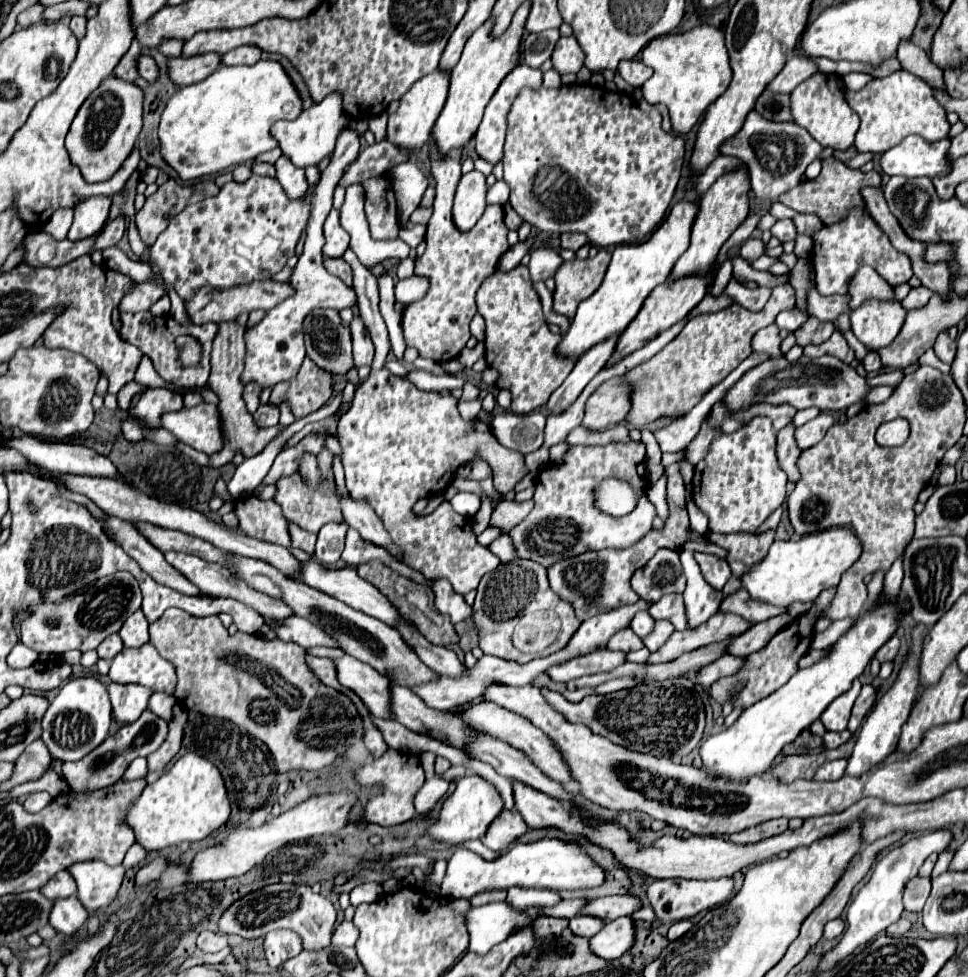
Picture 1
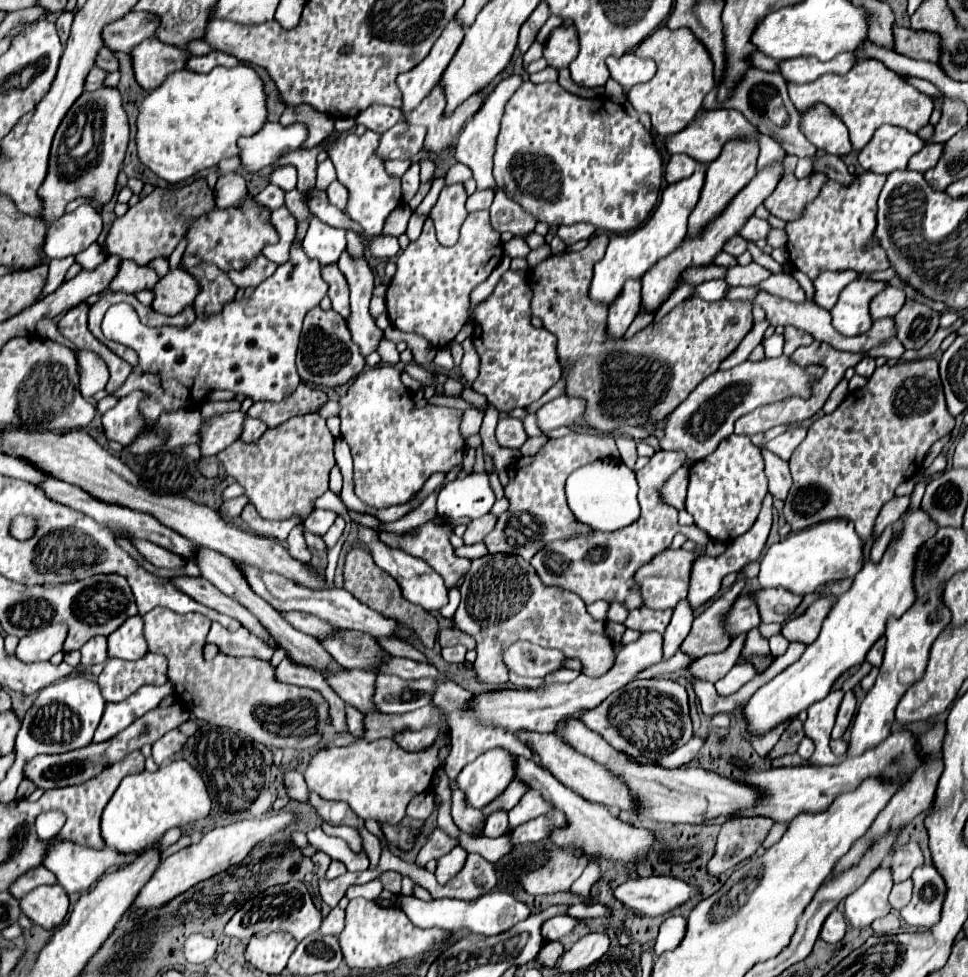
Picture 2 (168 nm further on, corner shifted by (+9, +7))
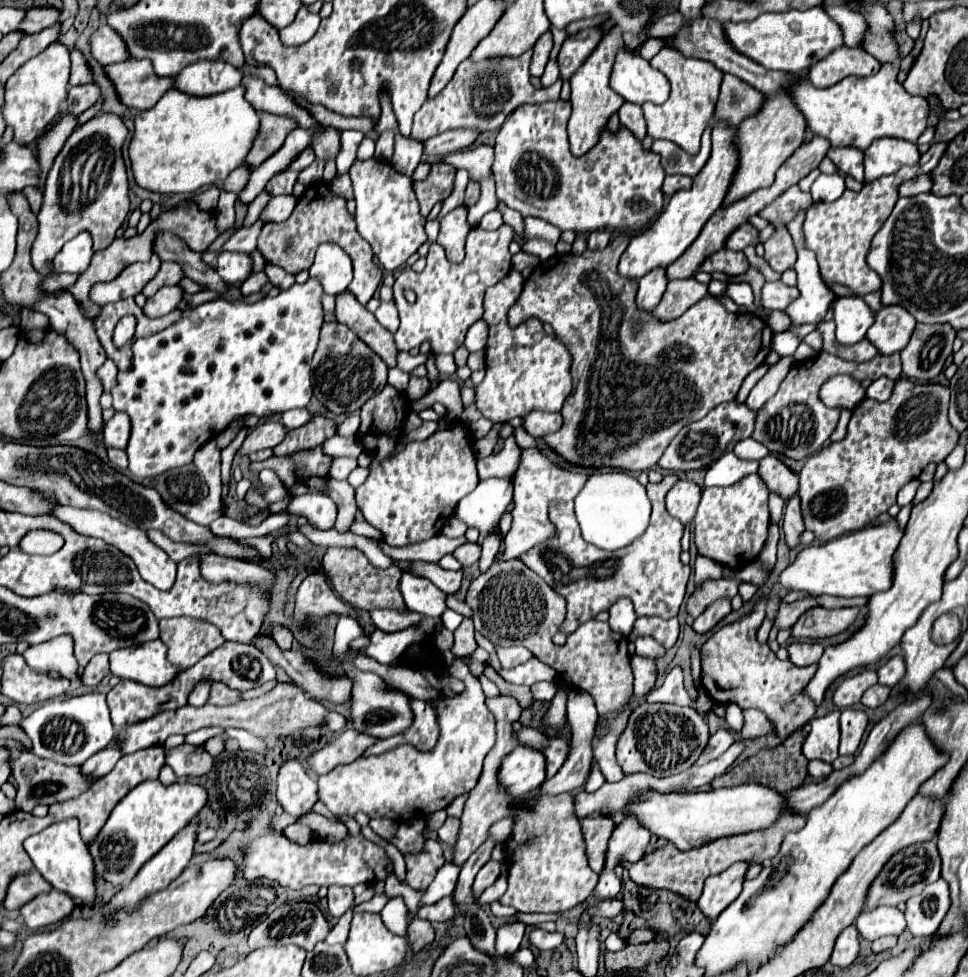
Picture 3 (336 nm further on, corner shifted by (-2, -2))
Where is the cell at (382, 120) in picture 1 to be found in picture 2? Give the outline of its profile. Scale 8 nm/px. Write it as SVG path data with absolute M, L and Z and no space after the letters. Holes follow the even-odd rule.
M366 130L366 134L356 136L354 132L344 132L338 140L334 140L328 146L328 156L332 158L338 182L344 184L350 192L350 204L346 208L348 216L360 224L360 228L366 234L380 234L386 216L400 204L402 190L400 190L400 178L392 178L384 170L384 162L374 156L374 148L378 146L380 134L374 130Z

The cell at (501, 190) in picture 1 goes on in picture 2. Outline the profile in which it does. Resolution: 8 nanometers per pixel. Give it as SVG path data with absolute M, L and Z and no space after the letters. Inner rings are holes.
M476 190L472 196L468 196L468 202L466 202L466 208L470 212L474 210L484 210L484 208L490 208L492 204L492 198L494 198L494 190Z

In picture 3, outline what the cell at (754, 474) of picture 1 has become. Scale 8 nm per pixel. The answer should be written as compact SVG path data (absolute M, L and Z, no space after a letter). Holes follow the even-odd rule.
M757 473L747 475L729 487L709 487L705 489L697 515L695 515L695 545L699 555L711 561L739 571L741 567L753 563L765 541L769 529L769 509L767 509L767 489Z

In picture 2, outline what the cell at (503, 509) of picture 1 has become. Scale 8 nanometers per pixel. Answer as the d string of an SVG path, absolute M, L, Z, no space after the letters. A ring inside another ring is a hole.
M488 512L486 516L482 516L478 520L472 520L468 524L468 530L464 532L464 544L482 542L490 534L490 530L494 530L494 524L496 522L498 522L498 518L492 512Z

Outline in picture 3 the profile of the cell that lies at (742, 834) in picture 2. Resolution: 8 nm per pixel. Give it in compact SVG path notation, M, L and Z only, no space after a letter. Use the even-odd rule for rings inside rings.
M737 863L725 869L723 873L715 875L713 881L705 881L705 889L697 905L701 905L701 913L709 917L711 923L719 917L719 913L725 907L729 907L739 897L745 871L747 871L747 865Z

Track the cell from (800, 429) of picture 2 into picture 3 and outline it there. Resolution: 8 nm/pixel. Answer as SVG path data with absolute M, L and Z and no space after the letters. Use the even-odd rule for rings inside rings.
M765 457L759 461L759 471L757 475L763 479L763 483L767 485L769 493L777 493L779 497L783 497L785 501L797 491L799 487L799 479L797 475L793 475L777 457Z

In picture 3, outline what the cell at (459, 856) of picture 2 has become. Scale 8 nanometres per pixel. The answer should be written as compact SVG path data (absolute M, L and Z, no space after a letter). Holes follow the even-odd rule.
M447 861L441 871L437 871L433 883L427 887L425 895L421 897L419 901L419 907L425 907L425 905L431 905L447 895L451 895L455 891L455 883L457 883L457 877L459 877L459 867L451 861Z

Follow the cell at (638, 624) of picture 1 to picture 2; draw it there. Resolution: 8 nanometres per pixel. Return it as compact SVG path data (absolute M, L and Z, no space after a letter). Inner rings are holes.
M612 602L610 604L610 612L608 612L608 620L614 620L614 622L622 622L622 620L626 620L628 618L628 610L622 606L622 604L618 604L618 602Z

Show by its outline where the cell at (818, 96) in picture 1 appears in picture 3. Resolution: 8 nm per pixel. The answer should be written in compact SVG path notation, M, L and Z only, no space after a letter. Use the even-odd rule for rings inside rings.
M829 149L827 155L839 171L843 171L845 175L853 177L855 181L863 183L863 153L857 149Z

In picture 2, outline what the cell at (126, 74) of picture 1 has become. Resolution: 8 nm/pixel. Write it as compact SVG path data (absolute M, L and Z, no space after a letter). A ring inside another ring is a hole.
M94 66L94 68L90 70L90 74L86 76L86 90L96 90L96 88L100 88L100 86L104 84L104 80L106 80L106 74L108 74L106 70Z

